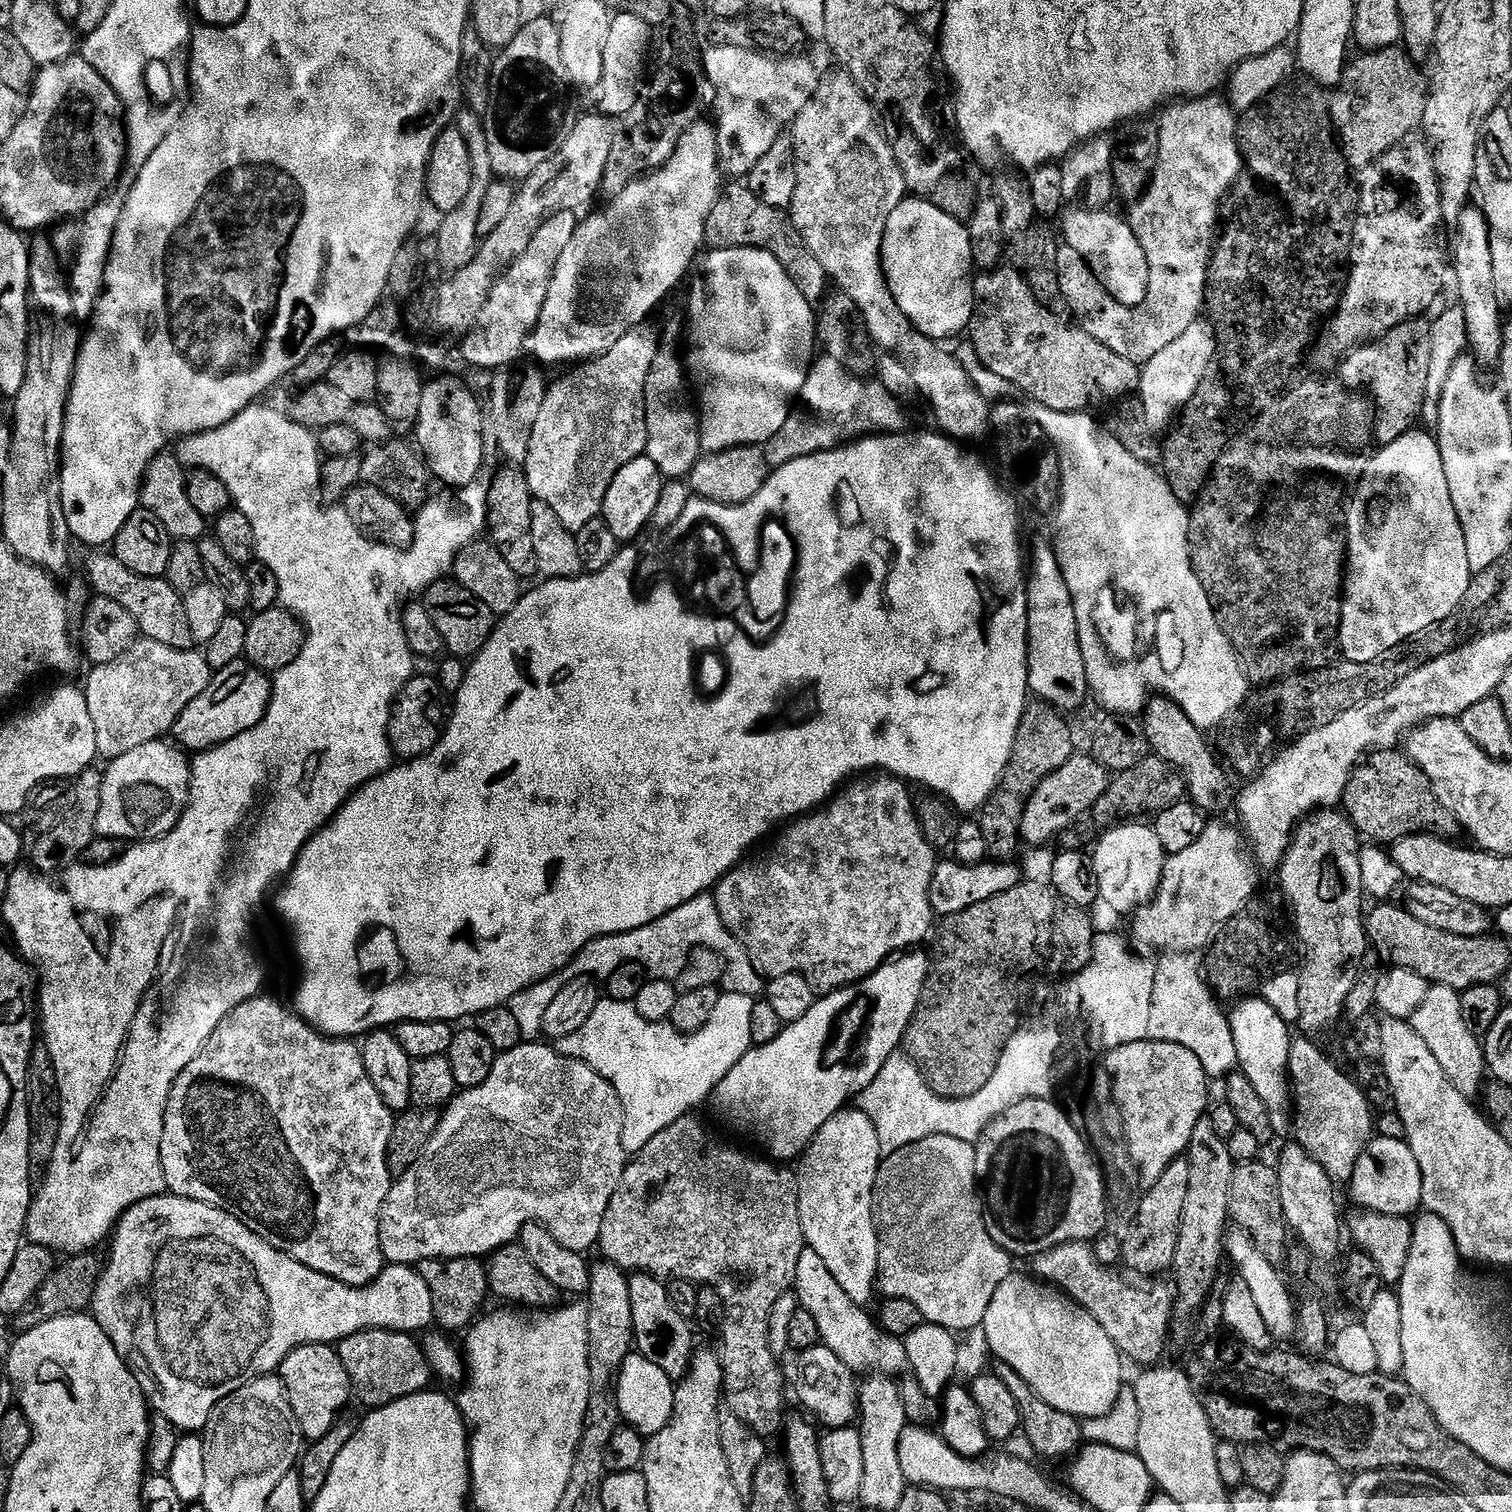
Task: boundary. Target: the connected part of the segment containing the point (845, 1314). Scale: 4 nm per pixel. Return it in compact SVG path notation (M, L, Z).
M805 1247L802 1258L798 1258L798 1270L794 1295L799 1307L805 1308L814 1322L818 1322L820 1344L834 1350L842 1362L853 1374L879 1374L889 1378L900 1378L903 1372L909 1371L907 1346L903 1339L889 1336L879 1323L868 1317L868 1310L859 1304L850 1302L846 1290L838 1286L834 1274L826 1270L826 1262L814 1254L814 1250Z

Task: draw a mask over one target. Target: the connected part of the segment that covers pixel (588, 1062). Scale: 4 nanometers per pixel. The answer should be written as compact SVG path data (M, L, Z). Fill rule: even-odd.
M724 992L720 997L718 1006L714 1006L714 1014L710 1014L710 1022L702 1026L697 1032L682 1033L667 1022L647 1021L638 1014L632 1002L622 1000L609 1000L601 998L596 1004L594 1014L586 1018L586 1023L574 1034L566 1034L566 1038L555 1041L556 1051L564 1056L574 1058L590 1070L602 1074L610 1086L618 1094L624 1111L624 1125L622 1126L622 1146L625 1153L635 1154L641 1152L654 1138L654 1134L662 1134L666 1126L678 1122L678 1118L697 1111L700 1103L711 1097L712 1091L742 1062L749 1048L753 1047L750 1038L750 1014L754 1011L756 1000L746 994Z

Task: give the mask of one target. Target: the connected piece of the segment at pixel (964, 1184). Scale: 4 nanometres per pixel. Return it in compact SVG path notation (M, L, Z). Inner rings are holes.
M934 1136L922 1138L912 1145L902 1146L896 1153L885 1155L880 1161L878 1178L874 1182L872 1191L872 1220L876 1224L878 1234L878 1274L876 1275L876 1287L881 1297L893 1300L894 1298L906 1298L906 1302L914 1302L918 1310L922 1310L925 1321L947 1328L953 1334L965 1334L972 1327L983 1325L986 1318L986 1310L990 1310L990 1298L994 1298L994 1290L1002 1286L1007 1276L1013 1275L1013 1257L990 1238L990 1230L986 1230L986 1218L984 1217L984 1201L980 1199L980 1190L976 1186L976 1150L971 1143L959 1138L948 1136Z

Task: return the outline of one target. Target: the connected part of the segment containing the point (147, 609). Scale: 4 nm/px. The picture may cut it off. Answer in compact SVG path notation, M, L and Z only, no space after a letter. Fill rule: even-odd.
M108 554L108 556L92 556L89 558L88 580L92 583L93 589L91 591L95 595L111 598L113 602L120 603L125 610L130 610L134 622L140 627L140 636L143 639L162 642L162 646L170 646L174 650L189 650L193 647L194 641L190 634L190 622L186 619L183 595L178 590L174 590L174 586L170 586L167 578L134 574L130 570L126 570L126 566L122 566L122 562L118 562L115 554Z

